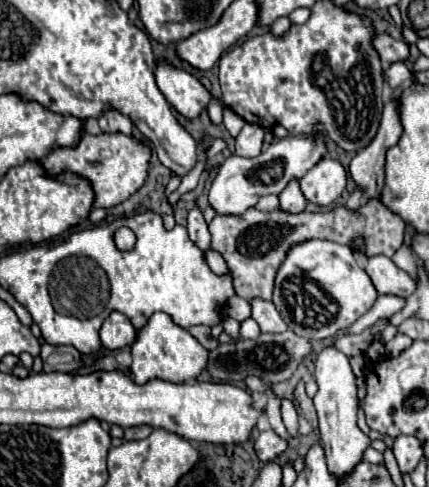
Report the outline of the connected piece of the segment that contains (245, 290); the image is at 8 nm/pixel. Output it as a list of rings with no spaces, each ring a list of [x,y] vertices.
[[[379,198],[361,204],[357,210],[349,210],[347,206],[335,206],[333,210],[327,212],[291,214],[285,210],[261,212],[257,208],[249,208],[243,216],[215,216],[213,222],[209,224],[211,248],[225,258],[231,270],[235,294],[247,300],[253,298],[271,300],[277,268],[285,260],[289,248],[305,240],[319,238],[351,246],[355,238],[361,238],[363,256],[377,256],[377,254],[393,256],[395,250],[403,244],[403,230],[405,222],[401,220],[401,216],[385,208]]]

